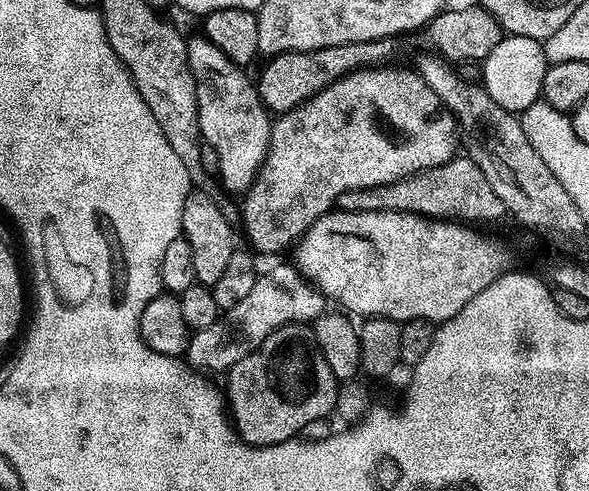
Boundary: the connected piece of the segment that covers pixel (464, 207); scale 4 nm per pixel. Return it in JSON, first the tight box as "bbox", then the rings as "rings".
{"bbox":[336,155,506,223],"rings":[[[457,155],[452,161],[407,175],[395,183],[376,185],[366,189],[345,189],[339,195],[336,208],[342,213],[355,211],[407,211],[421,217],[432,217],[458,223],[497,221],[506,216],[502,199],[495,195],[480,167],[469,156]]]}

